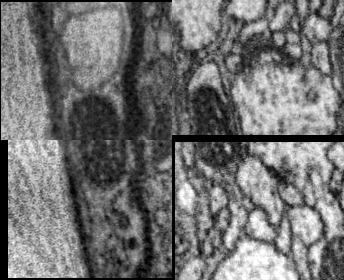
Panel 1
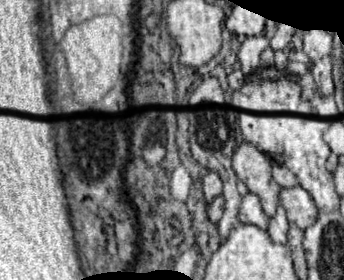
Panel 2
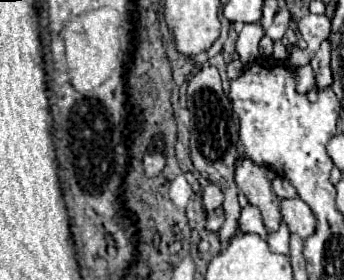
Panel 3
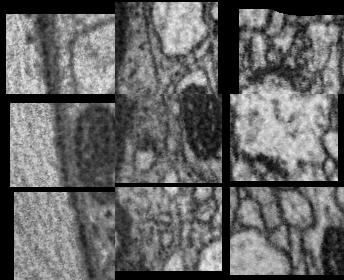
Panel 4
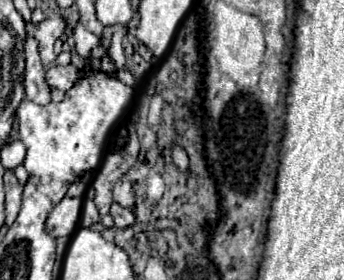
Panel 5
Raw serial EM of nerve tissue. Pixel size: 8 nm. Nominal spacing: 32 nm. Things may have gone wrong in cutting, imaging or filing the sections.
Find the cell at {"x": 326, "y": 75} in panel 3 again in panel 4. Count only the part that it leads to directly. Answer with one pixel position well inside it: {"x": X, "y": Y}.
{"x": 332, "y": 73}

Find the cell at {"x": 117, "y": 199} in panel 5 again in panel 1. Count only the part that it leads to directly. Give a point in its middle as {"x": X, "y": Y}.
{"x": 218, "y": 197}

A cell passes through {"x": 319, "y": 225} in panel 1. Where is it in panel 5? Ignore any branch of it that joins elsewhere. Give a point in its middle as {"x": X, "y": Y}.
{"x": 60, "y": 222}

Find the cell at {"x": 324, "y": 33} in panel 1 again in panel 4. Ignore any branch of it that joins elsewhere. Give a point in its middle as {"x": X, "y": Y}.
{"x": 323, "y": 36}

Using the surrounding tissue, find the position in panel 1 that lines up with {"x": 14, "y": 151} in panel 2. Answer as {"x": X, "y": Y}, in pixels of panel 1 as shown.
{"x": 23, "y": 160}

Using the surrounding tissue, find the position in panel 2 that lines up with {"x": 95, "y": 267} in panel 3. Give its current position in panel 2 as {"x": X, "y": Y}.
{"x": 94, "y": 260}

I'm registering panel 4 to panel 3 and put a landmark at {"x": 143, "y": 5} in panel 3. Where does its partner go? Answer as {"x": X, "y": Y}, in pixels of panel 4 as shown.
{"x": 131, "y": 7}

